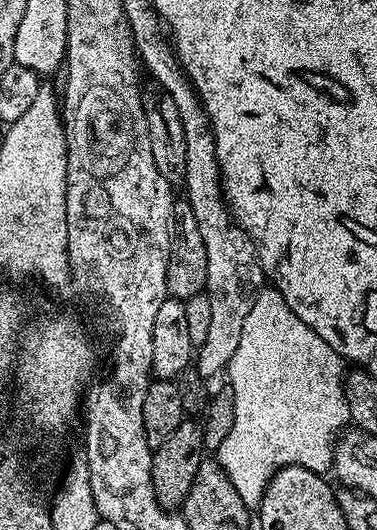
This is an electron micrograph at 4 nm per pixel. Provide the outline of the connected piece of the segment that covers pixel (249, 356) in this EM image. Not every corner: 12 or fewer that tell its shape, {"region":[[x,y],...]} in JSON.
{"region":[[261,288],[227,367],[217,461],[260,507],[332,471],[347,366]]}

